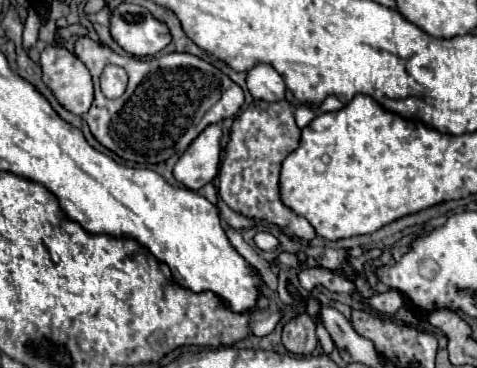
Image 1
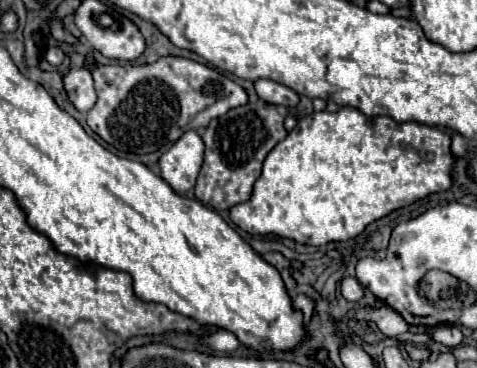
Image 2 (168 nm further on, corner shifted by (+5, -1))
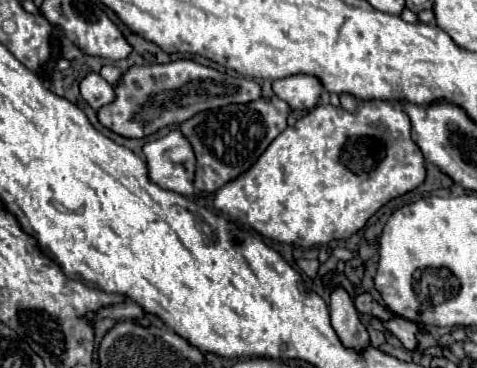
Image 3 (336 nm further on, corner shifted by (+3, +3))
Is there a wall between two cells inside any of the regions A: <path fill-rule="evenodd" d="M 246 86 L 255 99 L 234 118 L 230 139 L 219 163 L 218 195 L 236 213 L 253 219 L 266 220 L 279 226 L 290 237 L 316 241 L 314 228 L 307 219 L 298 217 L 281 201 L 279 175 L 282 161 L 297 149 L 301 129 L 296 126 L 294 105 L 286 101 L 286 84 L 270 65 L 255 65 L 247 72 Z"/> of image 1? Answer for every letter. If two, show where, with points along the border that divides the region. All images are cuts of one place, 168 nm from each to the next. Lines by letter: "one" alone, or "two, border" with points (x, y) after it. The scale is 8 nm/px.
A: two, border (255, 100), (270, 101), (284, 100)

